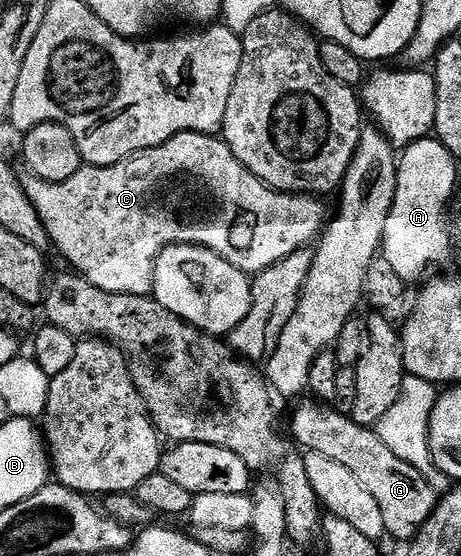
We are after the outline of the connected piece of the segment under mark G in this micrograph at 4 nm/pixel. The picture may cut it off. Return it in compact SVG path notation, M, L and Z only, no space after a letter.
M308 401L293 414L292 441L302 451L319 452L319 456L327 456L348 468L359 479L359 484L375 496L379 512L383 512L386 531L397 538L412 539L437 506L437 491L423 480L420 472L407 464L407 460L399 460L399 456L383 444L376 429L355 424L352 417L340 414L320 401Z

